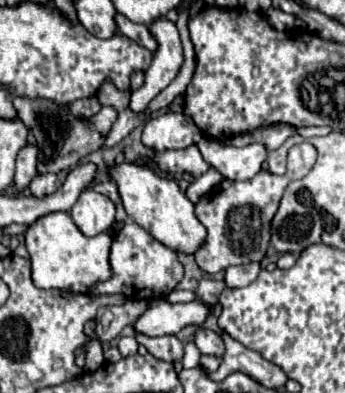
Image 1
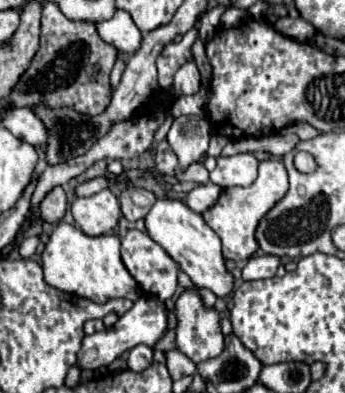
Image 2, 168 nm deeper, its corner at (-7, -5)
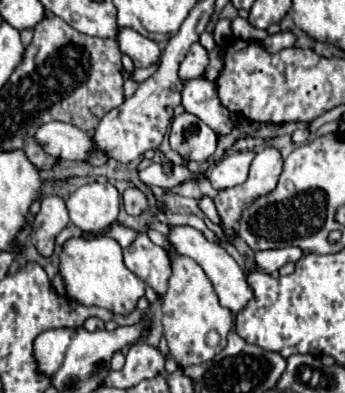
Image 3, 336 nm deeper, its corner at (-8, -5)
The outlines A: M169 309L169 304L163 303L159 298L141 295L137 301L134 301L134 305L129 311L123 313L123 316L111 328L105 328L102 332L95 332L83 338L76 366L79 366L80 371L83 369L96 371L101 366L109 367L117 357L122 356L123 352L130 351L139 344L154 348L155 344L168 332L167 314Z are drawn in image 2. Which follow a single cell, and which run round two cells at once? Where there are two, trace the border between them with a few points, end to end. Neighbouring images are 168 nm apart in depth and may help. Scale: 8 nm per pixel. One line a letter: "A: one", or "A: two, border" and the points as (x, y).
A: one

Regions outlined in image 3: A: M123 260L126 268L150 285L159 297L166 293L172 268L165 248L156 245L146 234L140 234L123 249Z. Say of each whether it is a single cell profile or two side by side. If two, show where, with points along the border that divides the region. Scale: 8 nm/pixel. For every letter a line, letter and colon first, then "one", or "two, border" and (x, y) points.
A: one

